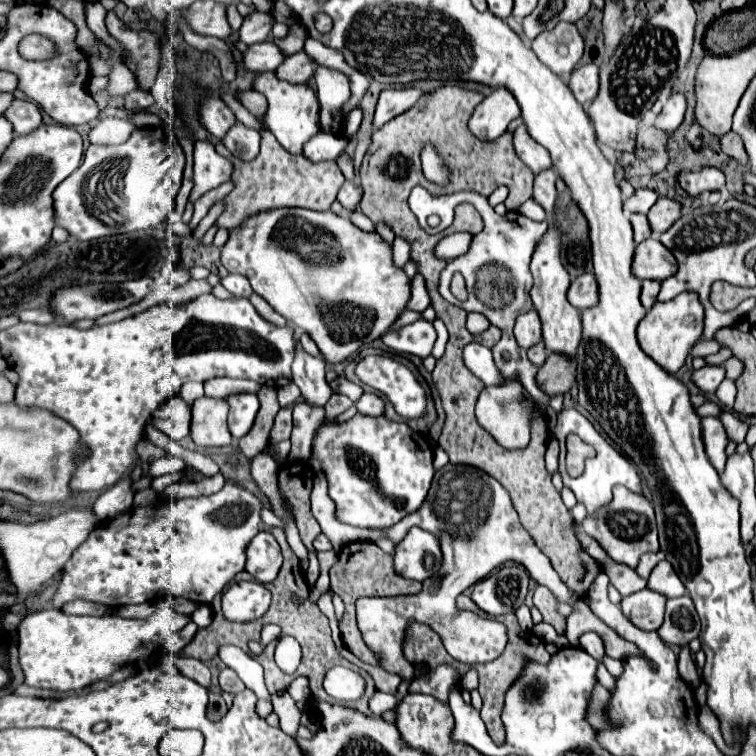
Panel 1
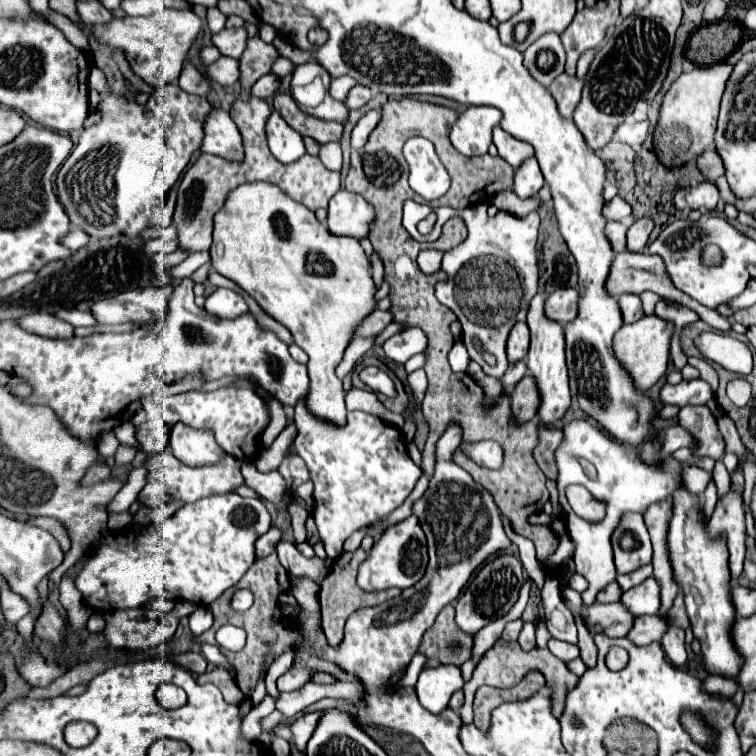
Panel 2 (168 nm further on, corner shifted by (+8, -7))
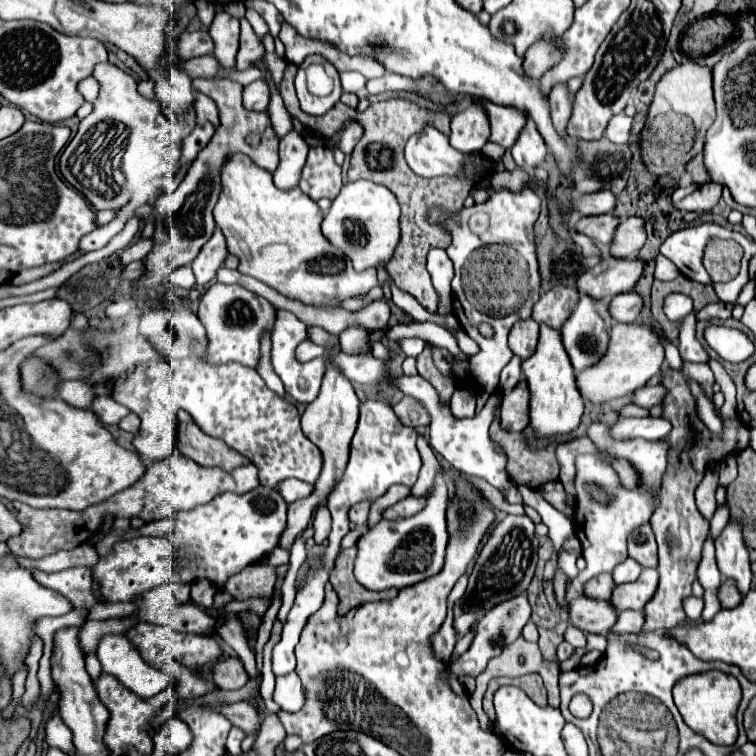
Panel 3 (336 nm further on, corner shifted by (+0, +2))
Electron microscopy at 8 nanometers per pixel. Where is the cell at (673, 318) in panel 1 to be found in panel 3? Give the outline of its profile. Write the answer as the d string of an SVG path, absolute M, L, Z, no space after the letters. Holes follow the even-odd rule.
M615 323L609 331L607 355L603 355L595 365L591 365L591 369L577 373L577 389L581 397L593 405L619 399L619 397L635 393L653 375L657 375L661 371L663 361L665 361L663 347L649 325Z

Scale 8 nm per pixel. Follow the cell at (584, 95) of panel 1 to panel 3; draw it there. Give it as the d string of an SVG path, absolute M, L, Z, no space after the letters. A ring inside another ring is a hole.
M561 83L557 85L551 93L549 93L549 107L551 107L551 121L555 125L555 131L559 131L559 137L567 139L565 135L565 125L571 117L571 109L573 109L573 101L567 93L567 85Z

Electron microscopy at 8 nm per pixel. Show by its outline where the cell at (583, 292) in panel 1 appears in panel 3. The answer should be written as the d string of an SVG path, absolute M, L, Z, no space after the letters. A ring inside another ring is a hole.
M557 285L555 289L547 291L539 303L533 305L531 319L537 323L545 323L551 329L559 329L575 309L577 299L579 299L577 287Z

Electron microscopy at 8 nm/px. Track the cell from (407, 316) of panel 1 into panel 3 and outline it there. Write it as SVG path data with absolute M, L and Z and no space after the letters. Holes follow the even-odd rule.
M349 327L345 329L341 335L341 347L343 347L343 353L355 353L355 351L363 351L367 345L367 331L365 329L359 329L359 327Z

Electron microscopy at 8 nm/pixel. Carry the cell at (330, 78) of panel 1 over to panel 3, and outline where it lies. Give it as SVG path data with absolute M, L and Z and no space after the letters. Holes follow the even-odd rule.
M353 71L341 73L341 87L343 87L345 93L361 95L363 89L365 89L365 83L367 83L367 79L361 73L353 73Z

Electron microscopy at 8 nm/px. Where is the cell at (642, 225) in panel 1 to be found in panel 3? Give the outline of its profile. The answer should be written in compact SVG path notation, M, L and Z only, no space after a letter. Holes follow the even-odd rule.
M605 213L605 215L591 215L591 217L579 219L575 223L573 231L591 237L593 243L601 251L605 251L611 245L611 239L613 239L613 233L615 233L617 225L619 225L619 219L615 215L611 215L611 213Z

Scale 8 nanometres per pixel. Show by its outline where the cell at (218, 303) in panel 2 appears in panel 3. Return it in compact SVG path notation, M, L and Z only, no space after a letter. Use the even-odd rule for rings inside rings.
M215 283L201 295L197 317L209 335L207 359L211 363L221 365L227 361L237 361L245 367L257 367L261 359L261 335L265 331L271 333L275 325L275 307L241 285Z

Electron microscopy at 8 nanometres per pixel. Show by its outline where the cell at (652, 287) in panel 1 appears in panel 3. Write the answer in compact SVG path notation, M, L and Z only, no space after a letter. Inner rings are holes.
M633 291L615 295L609 301L609 313L611 313L613 321L617 321L617 323L635 323L637 317L639 317L641 307L643 307L643 301Z

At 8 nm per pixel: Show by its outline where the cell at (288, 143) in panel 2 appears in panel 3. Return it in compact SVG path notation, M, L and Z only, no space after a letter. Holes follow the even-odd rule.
M291 131L279 143L279 167L273 171L273 183L279 189L293 189L299 185L301 171L307 159L307 143L297 131Z

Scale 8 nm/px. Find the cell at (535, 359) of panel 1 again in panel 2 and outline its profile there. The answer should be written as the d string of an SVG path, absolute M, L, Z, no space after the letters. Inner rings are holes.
M519 360L519 362L511 364L509 370L505 372L505 376L501 378L503 388L505 388L507 392L511 392L511 390L515 388L515 384L517 384L525 374L527 374L527 364L525 364L525 360Z

